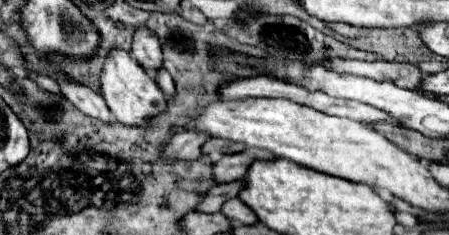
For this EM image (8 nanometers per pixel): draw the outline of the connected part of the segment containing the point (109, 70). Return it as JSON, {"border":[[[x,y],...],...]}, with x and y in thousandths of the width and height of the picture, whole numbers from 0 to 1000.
{"border":[[[247,209],[238,226],[234,277],[220,319],[220,353],[225,353],[225,404],[234,413],[247,481],[274,532],[318,532],[327,498],[341,498],[367,472],[372,421],[363,387],[350,370],[345,345],[336,345],[336,319],[323,311],[323,294],[314,294],[305,260],[296,260],[287,217]]]}

